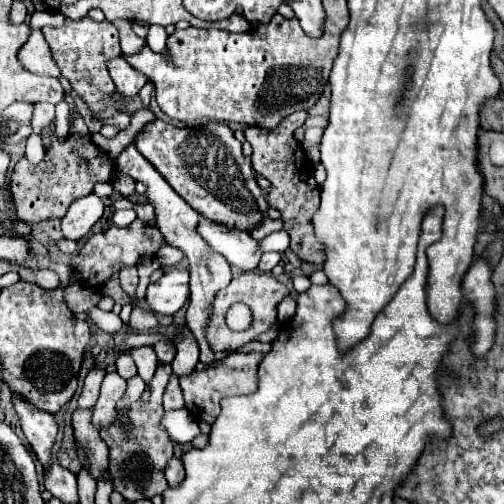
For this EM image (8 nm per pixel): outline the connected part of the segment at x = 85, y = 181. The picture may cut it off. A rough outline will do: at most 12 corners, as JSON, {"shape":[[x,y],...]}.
{"shape":[[75,132],[41,134],[43,162],[21,158],[11,174],[17,218],[61,220],[75,198],[113,182],[115,162]]}

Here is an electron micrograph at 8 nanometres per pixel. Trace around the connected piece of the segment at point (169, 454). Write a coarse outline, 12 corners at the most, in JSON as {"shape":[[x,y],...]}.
{"shape":[[171,366],[153,376],[149,402],[119,412],[101,432],[113,488],[129,502],[167,488],[173,442],[161,398]]}

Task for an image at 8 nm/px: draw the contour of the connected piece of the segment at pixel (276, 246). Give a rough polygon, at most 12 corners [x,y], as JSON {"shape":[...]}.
{"shape":[[273,232],[259,242],[261,252],[285,252],[289,234]]}

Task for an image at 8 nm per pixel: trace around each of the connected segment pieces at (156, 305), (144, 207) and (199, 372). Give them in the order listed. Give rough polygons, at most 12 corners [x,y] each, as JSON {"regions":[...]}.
{"regions":[[[189,268],[165,272],[145,294],[173,316],[189,300]],[[135,204],[137,218],[155,226],[155,212],[151,204]],[[264,354],[199,362],[179,378],[185,406],[213,424],[221,398],[255,390]]]}

